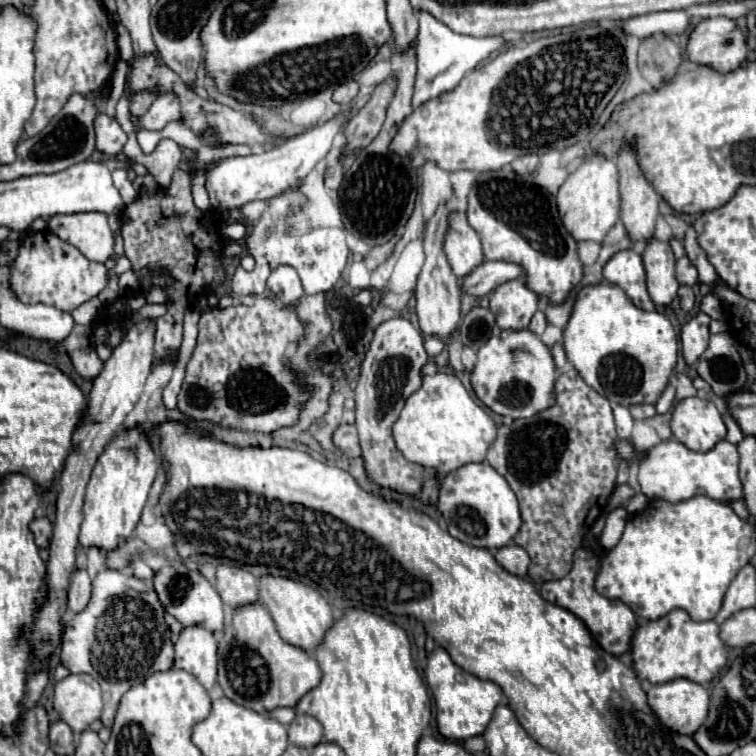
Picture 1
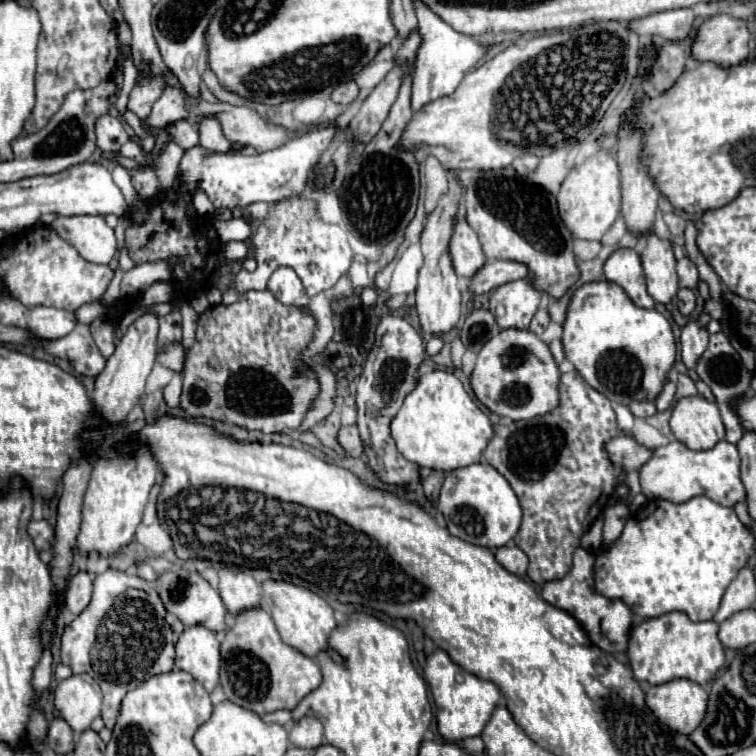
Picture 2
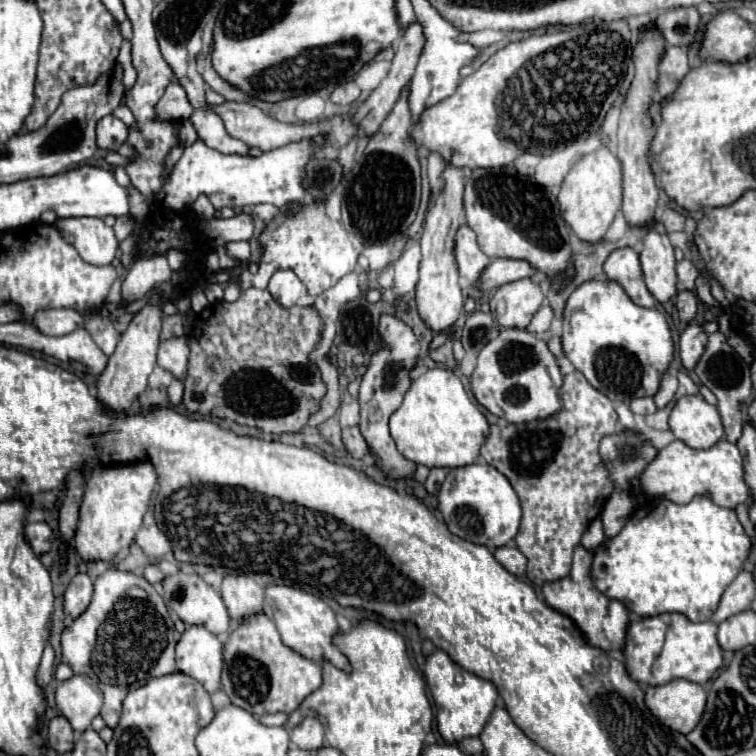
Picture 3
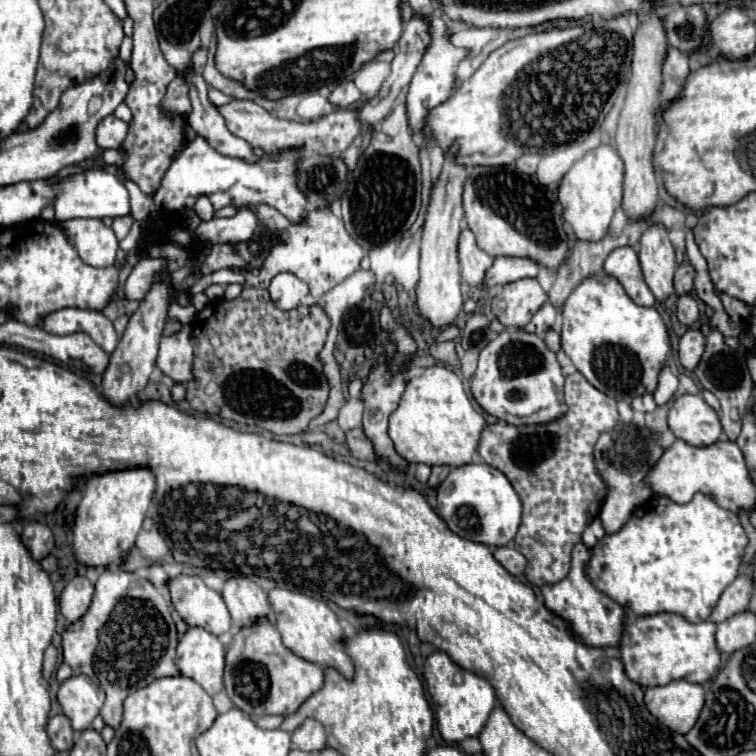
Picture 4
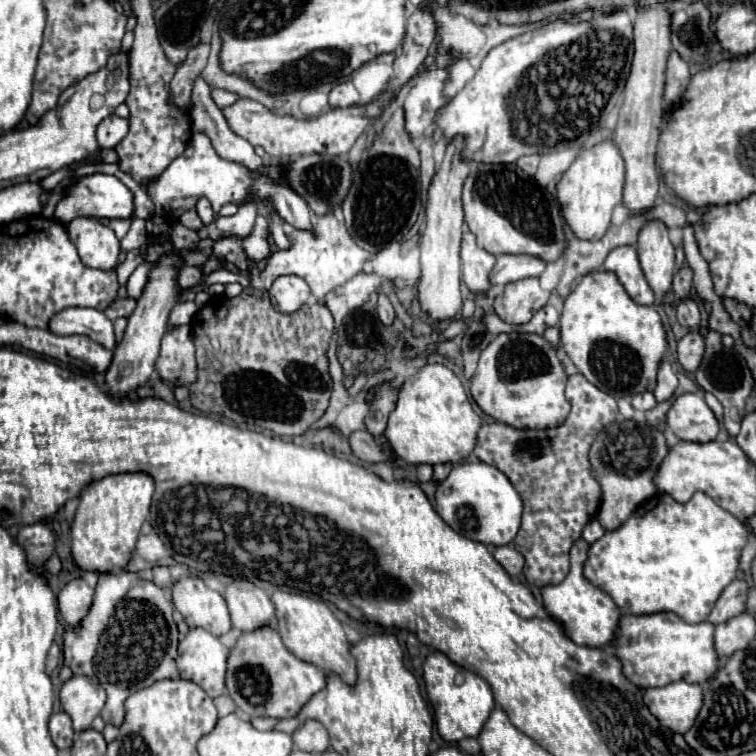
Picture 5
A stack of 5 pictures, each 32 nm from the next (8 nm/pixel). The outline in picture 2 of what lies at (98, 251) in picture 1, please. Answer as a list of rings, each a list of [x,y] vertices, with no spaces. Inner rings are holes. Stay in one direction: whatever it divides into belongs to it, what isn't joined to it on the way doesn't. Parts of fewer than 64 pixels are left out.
[[[56,216],[50,228],[56,228],[92,264],[108,264],[116,256],[114,230],[102,216]]]

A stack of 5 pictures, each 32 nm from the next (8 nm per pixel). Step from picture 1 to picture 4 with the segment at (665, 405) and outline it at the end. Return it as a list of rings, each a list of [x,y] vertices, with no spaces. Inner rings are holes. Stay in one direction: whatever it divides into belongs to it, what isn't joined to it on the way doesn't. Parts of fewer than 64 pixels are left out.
[[[664,366],[662,372],[660,372],[660,376],[658,376],[658,388],[656,388],[656,392],[654,392],[656,404],[668,402],[668,400],[674,396],[676,388],[678,388],[678,378],[672,374],[670,366]]]

